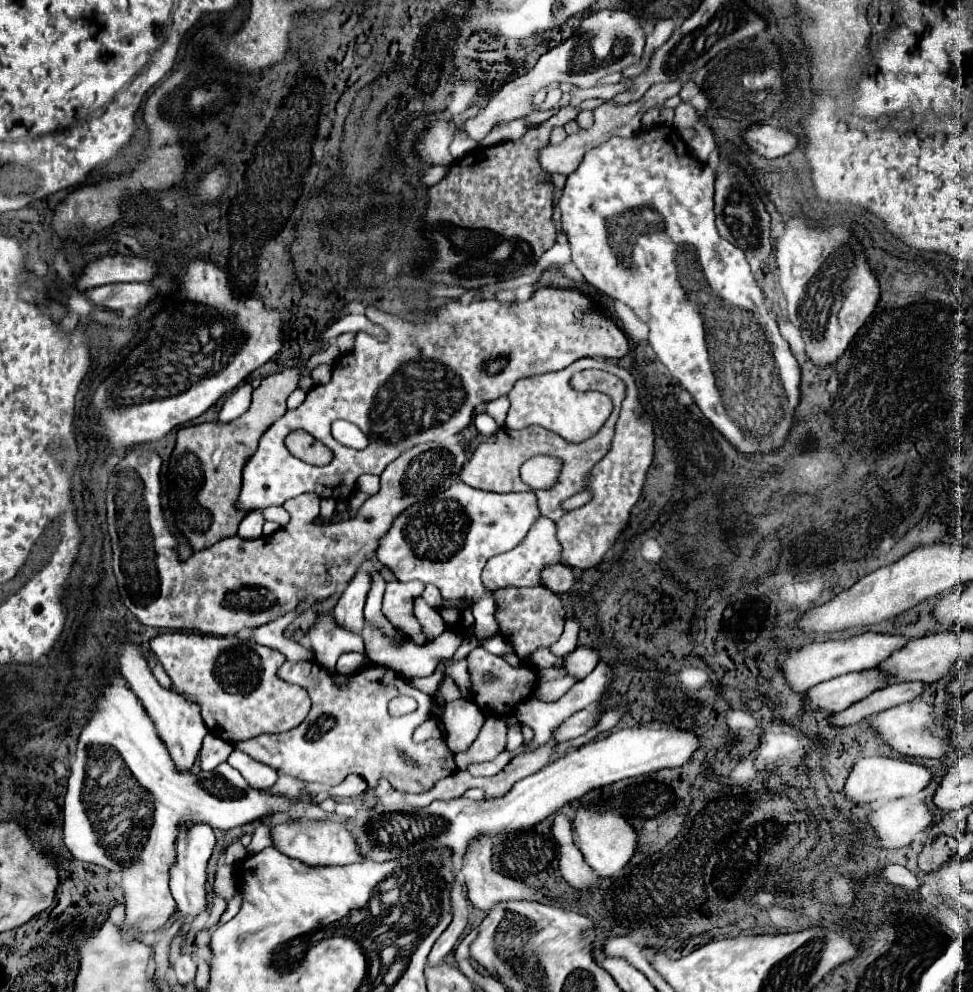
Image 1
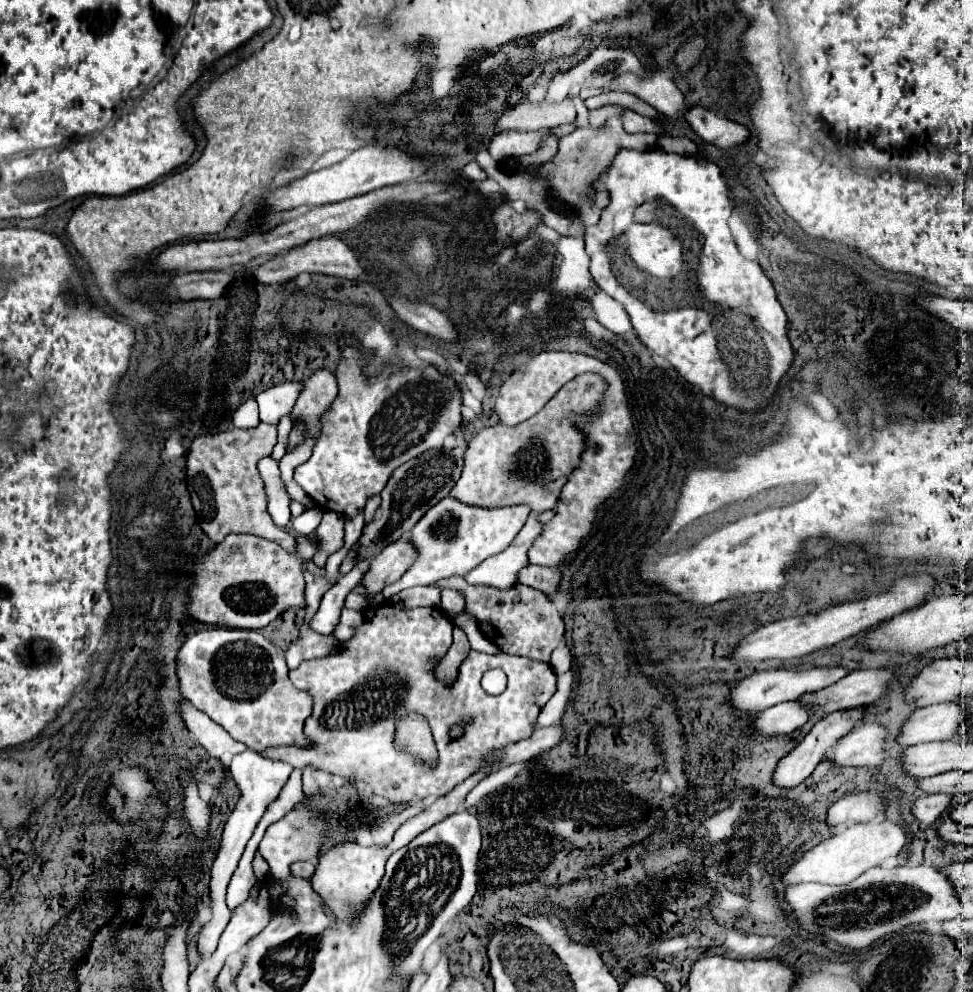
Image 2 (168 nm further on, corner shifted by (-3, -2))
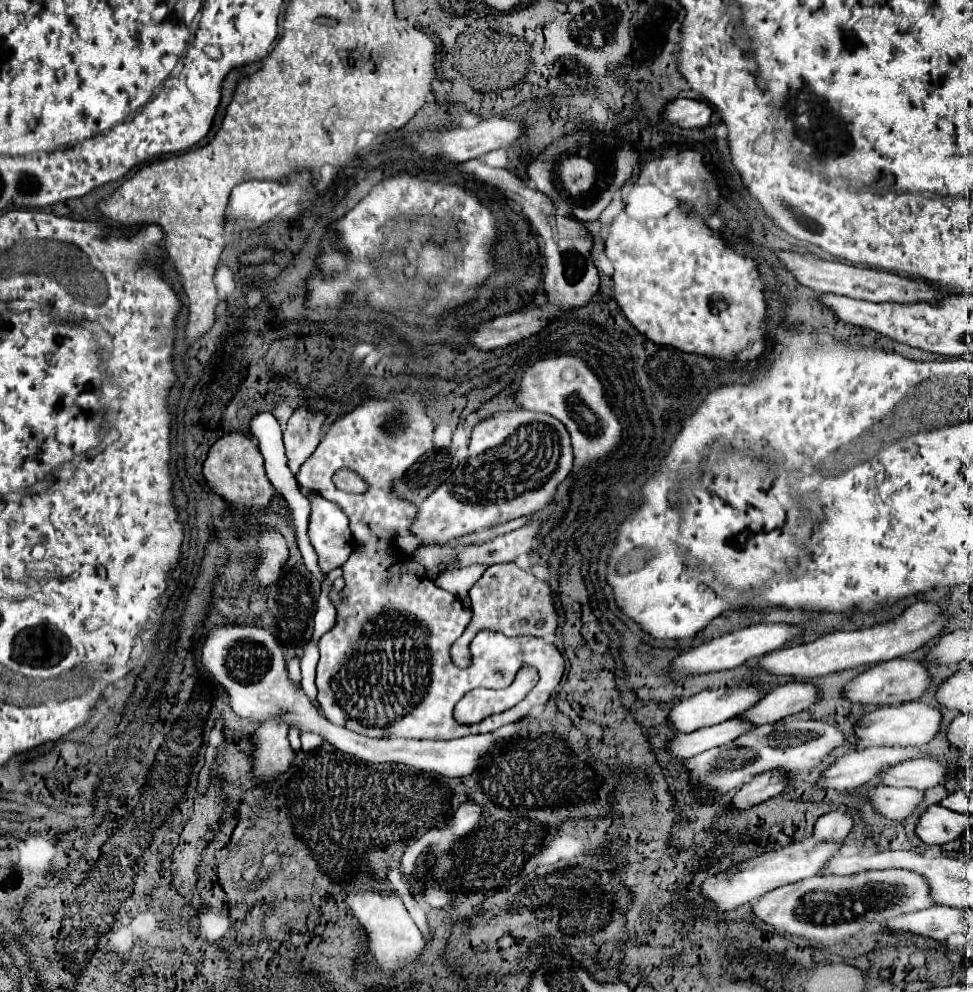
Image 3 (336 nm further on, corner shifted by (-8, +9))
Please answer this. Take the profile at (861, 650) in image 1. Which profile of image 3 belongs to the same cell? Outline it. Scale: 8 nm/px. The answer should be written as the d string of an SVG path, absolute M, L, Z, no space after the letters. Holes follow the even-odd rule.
M744 685L744 687L720 687L720 689L708 689L702 693L692 695L690 699L682 699L670 713L670 723L674 731L690 733L702 727L710 727L716 723L722 723L726 719L732 719L748 709L752 709L766 693L772 691L772 685Z

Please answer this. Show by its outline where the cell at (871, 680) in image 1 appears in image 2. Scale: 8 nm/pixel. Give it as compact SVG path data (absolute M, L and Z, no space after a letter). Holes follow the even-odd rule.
M781 702L773 708L763 710L753 722L749 736L761 734L761 736L785 736L793 730L801 728L811 718L811 712L807 712L805 706L799 702Z

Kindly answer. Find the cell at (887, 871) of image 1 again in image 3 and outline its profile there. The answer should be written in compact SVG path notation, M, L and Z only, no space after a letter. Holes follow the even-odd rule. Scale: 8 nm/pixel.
M884 869L864 871L846 877L810 877L782 885L760 897L754 903L754 913L780 935L790 933L820 943L838 943L858 935L866 927L882 925L898 915L914 913L934 905L936 901L932 899L926 877L910 869Z

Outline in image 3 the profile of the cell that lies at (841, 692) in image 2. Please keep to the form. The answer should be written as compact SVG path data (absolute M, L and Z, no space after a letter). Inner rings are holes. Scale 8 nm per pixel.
M790 681L776 687L758 705L754 705L754 709L748 709L740 717L750 719L754 725L776 723L784 717L806 711L820 699L820 691L822 689L810 681Z

